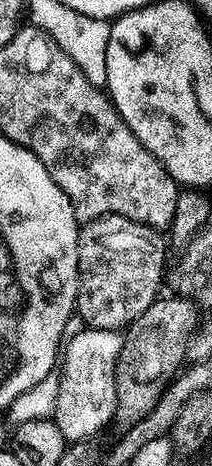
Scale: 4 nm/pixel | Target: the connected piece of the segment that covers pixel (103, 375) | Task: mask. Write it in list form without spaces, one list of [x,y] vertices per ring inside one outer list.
[[[80,328],[74,334],[67,339],[62,350],[62,365],[58,370],[60,387],[54,415],[56,427],[69,443],[95,439],[95,434],[116,418],[116,369],[124,342],[124,334],[119,330]]]

